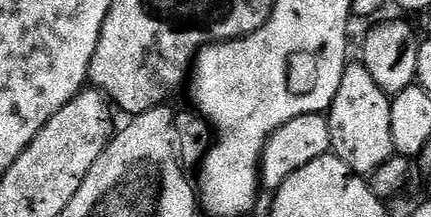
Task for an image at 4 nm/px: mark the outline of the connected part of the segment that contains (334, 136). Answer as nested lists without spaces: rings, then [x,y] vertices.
[[[365,64],[357,65],[347,65],[328,111],[330,149],[340,160],[344,160],[344,164],[348,164],[348,168],[369,176],[396,153],[392,144],[392,98],[382,91],[376,80],[372,80],[372,72],[368,72]]]

